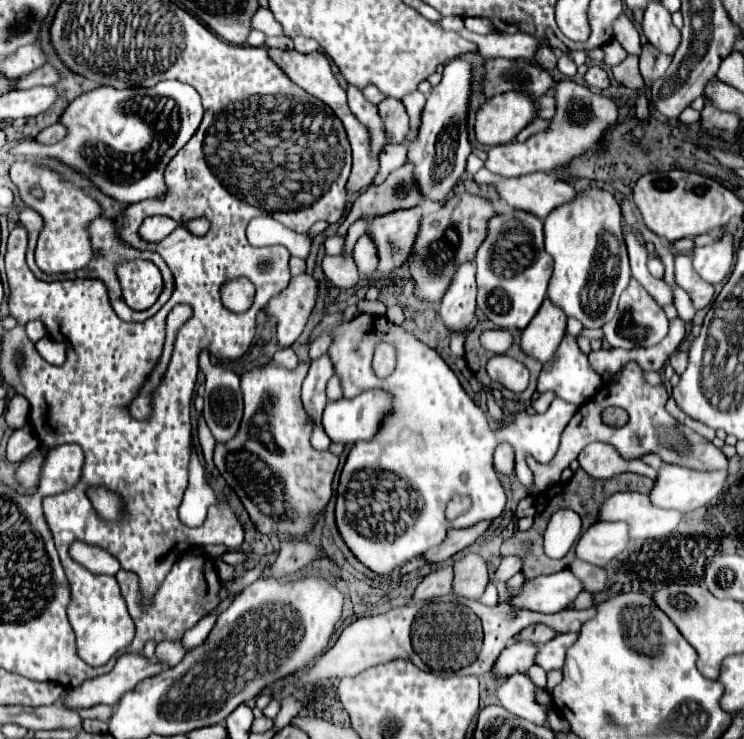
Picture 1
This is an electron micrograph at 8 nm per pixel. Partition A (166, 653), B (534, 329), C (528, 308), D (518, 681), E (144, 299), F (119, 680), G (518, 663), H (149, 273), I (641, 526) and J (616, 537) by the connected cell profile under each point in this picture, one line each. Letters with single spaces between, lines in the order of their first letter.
A
B
C
D
E H
F
G
I
J

